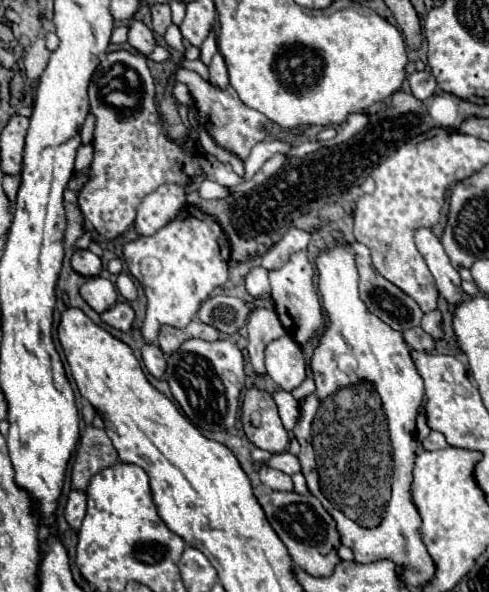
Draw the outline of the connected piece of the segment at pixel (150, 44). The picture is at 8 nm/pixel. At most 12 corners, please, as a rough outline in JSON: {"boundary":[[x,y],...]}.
{"boundary":[[129,21],[129,45],[151,55],[155,33],[141,21]]}

